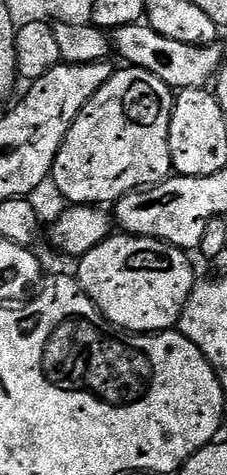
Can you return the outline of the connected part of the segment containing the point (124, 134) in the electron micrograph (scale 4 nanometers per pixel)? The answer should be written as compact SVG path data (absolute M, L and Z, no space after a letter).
M138 67L114 70L110 79L85 102L81 116L71 125L63 145L53 162L51 183L63 198L73 205L116 204L124 195L148 189L174 174L169 152L169 122L173 112L174 92L159 77Z

